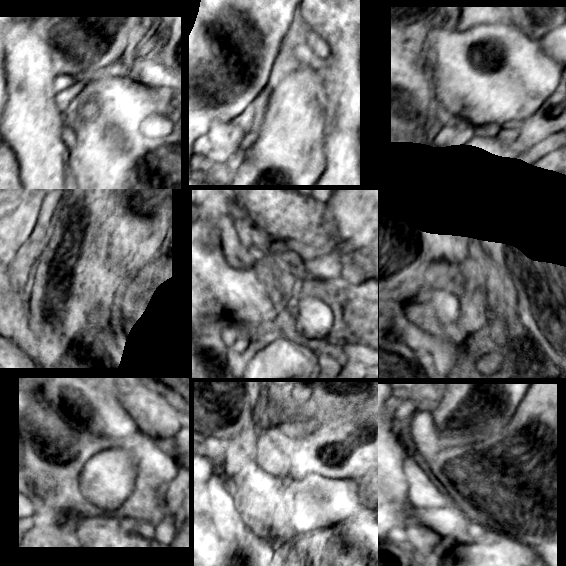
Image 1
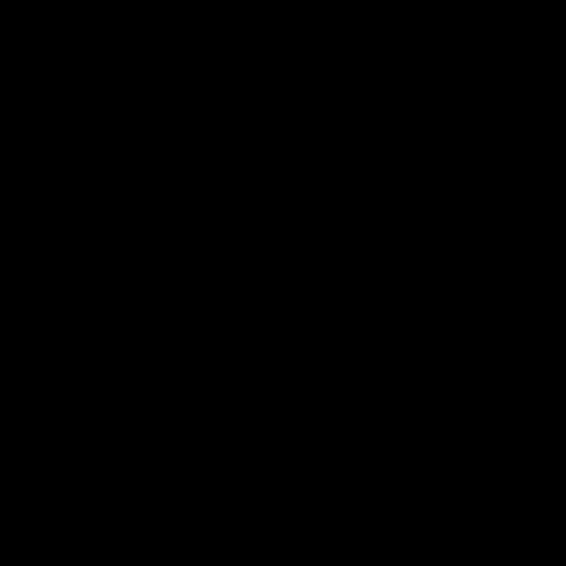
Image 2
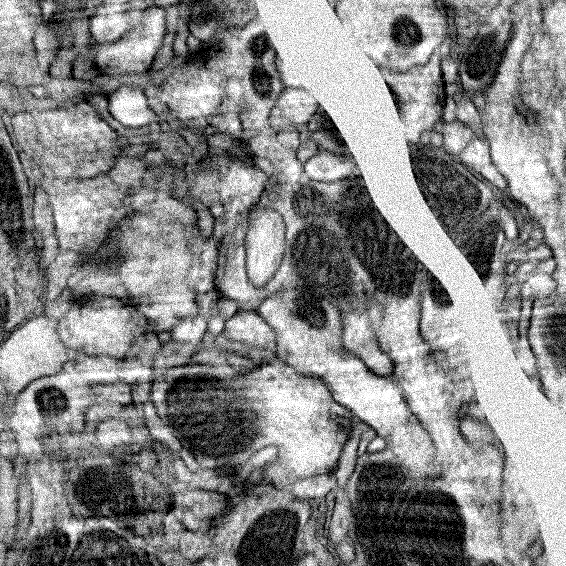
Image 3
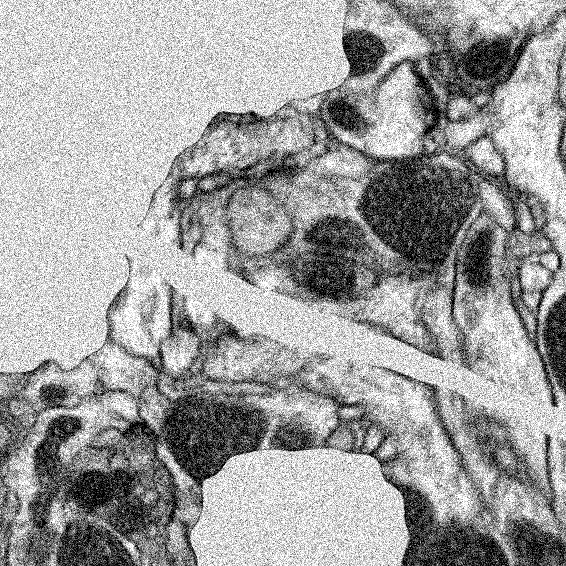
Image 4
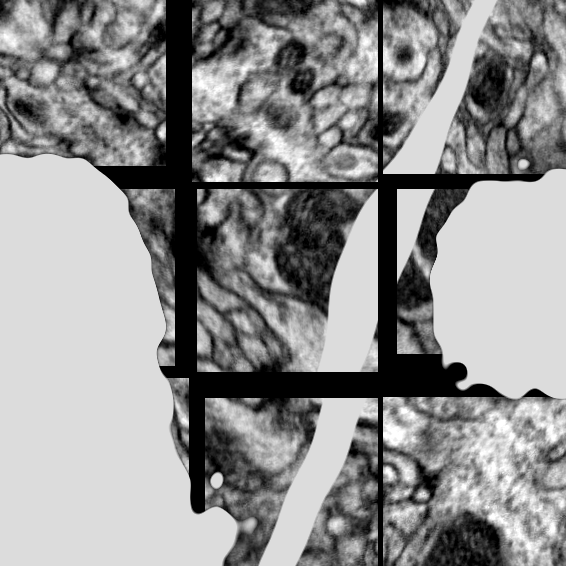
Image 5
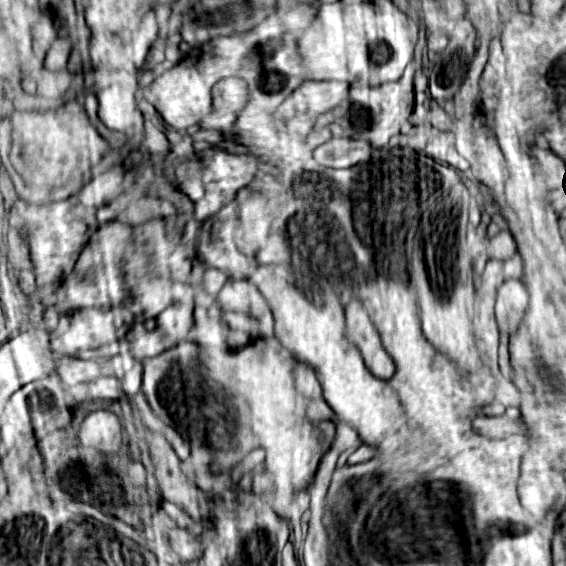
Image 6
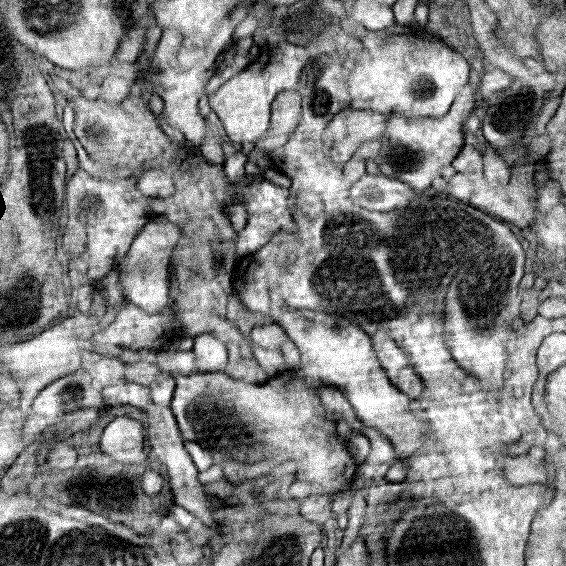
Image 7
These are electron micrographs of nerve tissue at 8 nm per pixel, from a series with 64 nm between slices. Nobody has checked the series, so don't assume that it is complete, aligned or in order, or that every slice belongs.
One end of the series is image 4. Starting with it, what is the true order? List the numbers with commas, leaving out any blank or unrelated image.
4, 1, 3, 6, 7, 5

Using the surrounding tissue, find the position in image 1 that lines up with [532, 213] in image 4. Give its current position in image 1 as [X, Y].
[392, 414]

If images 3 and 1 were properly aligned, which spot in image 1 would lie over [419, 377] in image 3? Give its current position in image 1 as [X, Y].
[346, 127]

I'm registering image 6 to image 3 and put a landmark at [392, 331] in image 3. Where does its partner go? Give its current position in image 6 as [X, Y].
[395, 328]

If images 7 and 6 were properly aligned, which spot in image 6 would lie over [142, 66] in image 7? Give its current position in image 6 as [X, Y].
[75, 66]

